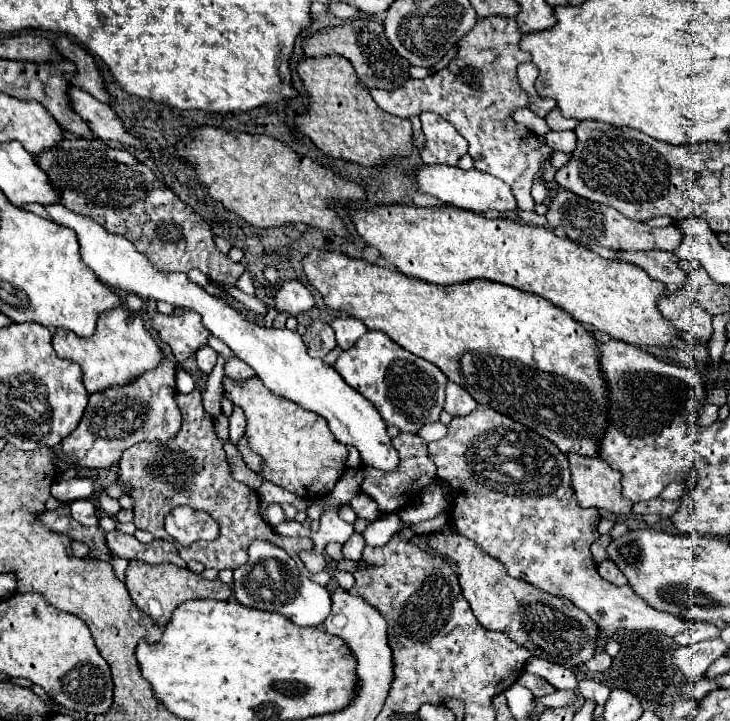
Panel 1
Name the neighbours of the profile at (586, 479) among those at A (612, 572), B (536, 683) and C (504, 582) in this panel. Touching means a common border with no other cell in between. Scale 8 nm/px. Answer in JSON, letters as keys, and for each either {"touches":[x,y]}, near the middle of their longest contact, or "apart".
{"A":"apart","B":"apart","C":"apart"}

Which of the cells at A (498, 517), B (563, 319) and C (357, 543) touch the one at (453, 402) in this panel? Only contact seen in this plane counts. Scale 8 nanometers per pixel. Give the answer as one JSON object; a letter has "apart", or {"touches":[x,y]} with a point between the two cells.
{"A":{"touches":[465,414]},"B":{"touches":[464,389]},"C":"apart"}

